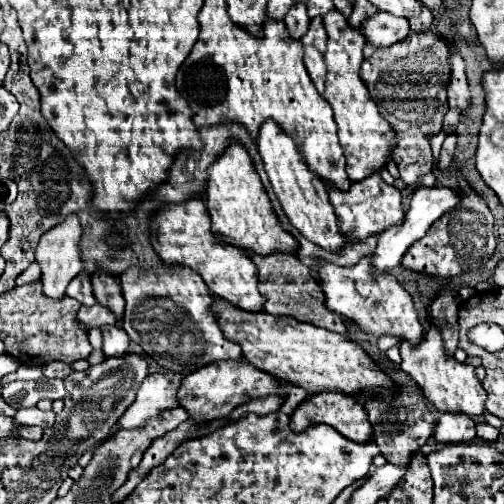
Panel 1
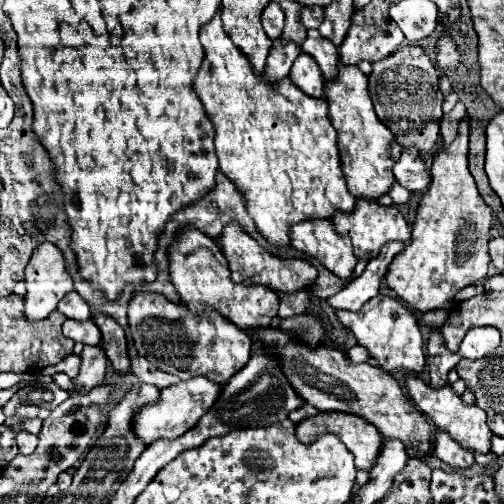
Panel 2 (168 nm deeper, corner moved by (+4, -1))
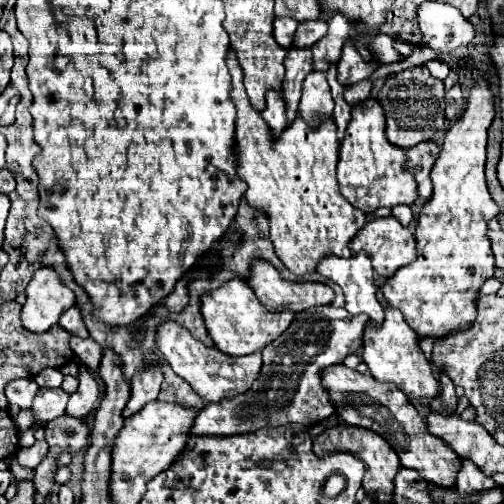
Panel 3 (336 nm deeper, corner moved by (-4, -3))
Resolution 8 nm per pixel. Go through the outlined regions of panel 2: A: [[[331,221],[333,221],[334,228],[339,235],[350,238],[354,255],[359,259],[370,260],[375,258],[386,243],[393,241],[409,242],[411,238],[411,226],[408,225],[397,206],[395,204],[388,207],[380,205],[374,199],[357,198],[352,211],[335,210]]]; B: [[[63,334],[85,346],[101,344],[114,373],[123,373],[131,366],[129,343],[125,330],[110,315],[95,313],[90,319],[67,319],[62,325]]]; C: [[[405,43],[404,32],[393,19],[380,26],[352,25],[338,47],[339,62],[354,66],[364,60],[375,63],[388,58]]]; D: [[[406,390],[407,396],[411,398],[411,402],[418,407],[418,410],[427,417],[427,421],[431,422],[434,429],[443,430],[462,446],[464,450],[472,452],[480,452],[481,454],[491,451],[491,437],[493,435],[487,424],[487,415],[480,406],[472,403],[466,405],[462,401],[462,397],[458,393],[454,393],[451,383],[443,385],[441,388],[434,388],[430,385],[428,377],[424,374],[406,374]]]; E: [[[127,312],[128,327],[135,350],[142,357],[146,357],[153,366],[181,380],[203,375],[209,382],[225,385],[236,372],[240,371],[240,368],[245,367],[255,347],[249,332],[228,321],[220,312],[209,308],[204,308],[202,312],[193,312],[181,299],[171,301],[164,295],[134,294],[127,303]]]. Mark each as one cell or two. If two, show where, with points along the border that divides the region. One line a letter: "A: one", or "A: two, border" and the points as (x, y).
A: one
B: two, border (91, 318), (100, 332), (101, 343)
C: one
D: one
E: one

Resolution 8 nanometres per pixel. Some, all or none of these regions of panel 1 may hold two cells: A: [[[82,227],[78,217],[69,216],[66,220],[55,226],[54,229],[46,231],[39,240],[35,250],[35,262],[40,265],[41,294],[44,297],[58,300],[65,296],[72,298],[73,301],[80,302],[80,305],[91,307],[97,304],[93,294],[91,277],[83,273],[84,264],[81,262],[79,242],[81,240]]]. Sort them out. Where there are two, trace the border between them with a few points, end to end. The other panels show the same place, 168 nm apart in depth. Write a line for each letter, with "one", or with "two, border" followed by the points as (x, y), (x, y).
A: two, border (82, 273), (79, 273), (67, 285), (64, 290), (65, 295)

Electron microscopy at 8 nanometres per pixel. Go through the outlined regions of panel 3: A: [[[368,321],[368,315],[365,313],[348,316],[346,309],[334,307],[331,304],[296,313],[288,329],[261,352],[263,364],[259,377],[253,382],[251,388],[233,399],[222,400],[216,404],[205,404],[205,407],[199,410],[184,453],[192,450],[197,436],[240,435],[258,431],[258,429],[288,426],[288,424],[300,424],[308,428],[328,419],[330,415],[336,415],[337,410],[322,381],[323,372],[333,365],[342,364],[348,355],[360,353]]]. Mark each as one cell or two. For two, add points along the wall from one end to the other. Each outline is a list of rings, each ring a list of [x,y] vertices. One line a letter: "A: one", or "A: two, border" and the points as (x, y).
A: one

